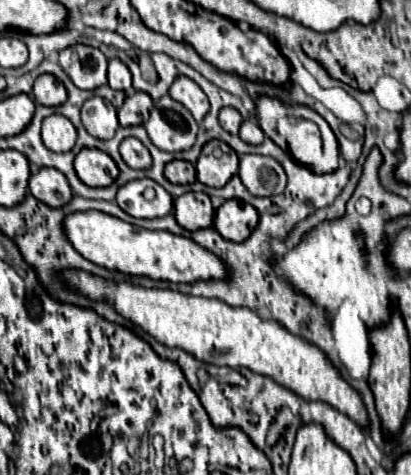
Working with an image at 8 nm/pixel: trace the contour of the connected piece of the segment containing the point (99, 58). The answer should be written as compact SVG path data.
M67 47L59 53L59 65L79 89L93 91L107 83L107 57L95 47Z

